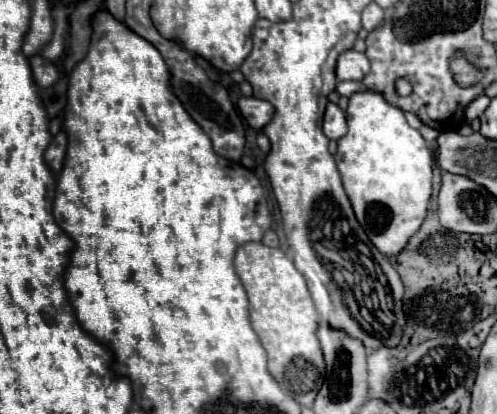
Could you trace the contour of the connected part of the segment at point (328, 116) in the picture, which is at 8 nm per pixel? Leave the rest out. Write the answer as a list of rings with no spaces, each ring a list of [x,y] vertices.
[[[329,103],[325,109],[325,117],[323,117],[323,133],[327,135],[327,139],[341,139],[347,133],[347,121],[345,121],[345,113],[335,105]]]

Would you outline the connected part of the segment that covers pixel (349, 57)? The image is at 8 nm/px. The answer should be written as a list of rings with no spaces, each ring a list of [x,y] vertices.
[[[349,49],[337,57],[337,81],[361,81],[369,73],[369,59],[365,53]]]

